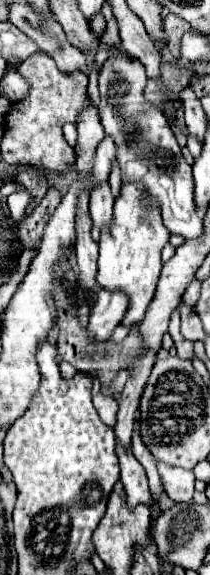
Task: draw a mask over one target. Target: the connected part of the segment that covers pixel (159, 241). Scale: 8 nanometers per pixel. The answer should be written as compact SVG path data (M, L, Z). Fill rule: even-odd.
M123 184L119 196L115 198L113 222L111 228L101 232L99 240L99 270L97 284L109 292L125 292L129 296L129 310L121 324L135 326L143 320L149 302L153 300L157 280L161 274L161 250L169 242L171 232L167 232L159 208L143 208L143 192L139 192L139 184Z

